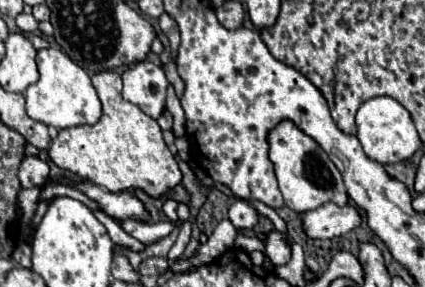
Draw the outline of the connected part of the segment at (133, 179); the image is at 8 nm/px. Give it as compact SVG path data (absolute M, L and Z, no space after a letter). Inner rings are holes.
M101 71L97 75L93 75L93 87L99 93L99 99L103 101L103 115L95 125L79 125L79 127L69 127L59 131L59 135L51 141L49 147L49 157L51 161L61 167L67 169L91 183L97 183L113 193L119 191L133 191L133 189L141 189L145 191L149 197L161 197L167 191L175 189L183 175L179 171L179 165L173 157L173 153L169 151L169 147L163 141L163 131L157 125L157 121L149 115L145 115L137 105L129 103L123 99L121 95L121 75L115 71Z

